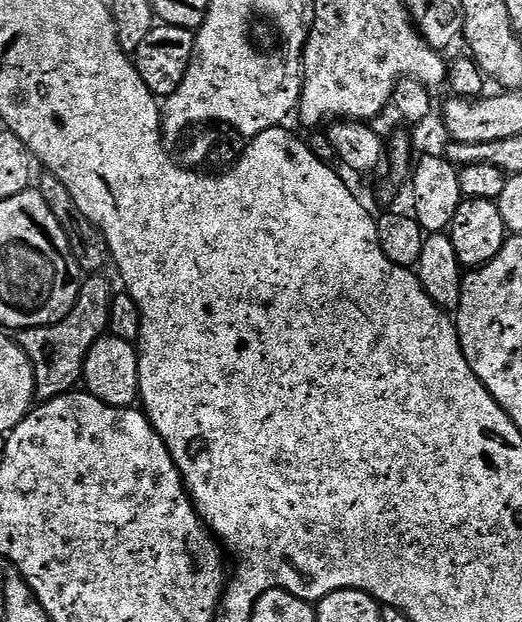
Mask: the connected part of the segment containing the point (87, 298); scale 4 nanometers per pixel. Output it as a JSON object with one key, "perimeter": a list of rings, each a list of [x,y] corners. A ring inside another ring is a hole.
{"perimeter":[[[106,276],[87,277],[68,316],[50,326],[17,331],[16,340],[34,369],[34,393],[42,402],[51,402],[61,394],[69,394],[77,387],[74,385],[82,382],[82,369],[88,352],[92,344],[107,333],[110,325],[111,297],[112,289]]]}

